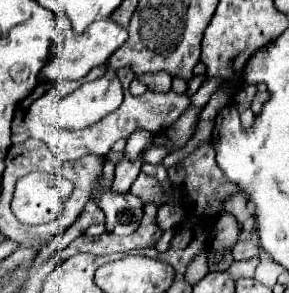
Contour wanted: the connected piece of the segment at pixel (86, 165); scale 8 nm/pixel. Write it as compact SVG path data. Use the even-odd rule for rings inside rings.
M84 156L76 162L66 162L66 180L70 180L74 184L74 190L68 196L68 200L64 202L60 216L56 218L56 222L60 226L68 228L80 216L82 208L90 200L92 184L100 176L100 162L102 160L104 158L100 158L100 156Z

